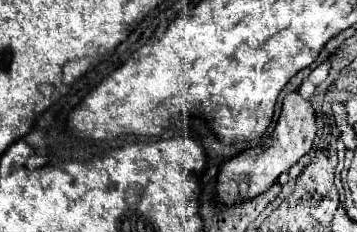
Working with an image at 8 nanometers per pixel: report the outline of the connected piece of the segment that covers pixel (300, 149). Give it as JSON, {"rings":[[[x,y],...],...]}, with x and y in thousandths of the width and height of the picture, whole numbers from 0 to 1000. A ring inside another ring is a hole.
{"rings":[[[812,397],[796,422],[784,509],[756,586],[756,638],[706,638],[633,690],[611,750],[599,862],[627,888],[650,888],[661,871],[689,871],[739,836],[784,767],[790,741],[812,733],[852,664],[868,655],[880,586],[885,586],[885,517],[880,517],[874,448],[852,431],[835,397]]]}

